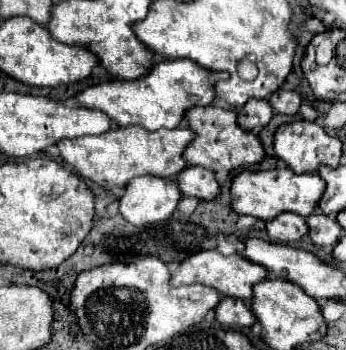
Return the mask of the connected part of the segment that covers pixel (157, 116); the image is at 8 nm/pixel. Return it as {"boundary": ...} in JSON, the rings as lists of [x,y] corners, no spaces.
{"boundary":[[[176,59],[176,61],[160,61],[152,65],[152,69],[134,81],[114,79],[98,85],[90,85],[84,91],[76,93],[76,103],[86,109],[100,109],[110,117],[114,125],[140,125],[148,131],[158,131],[162,127],[174,129],[180,125],[184,111],[210,105],[214,101],[214,83],[224,79],[224,73],[212,75],[204,67],[196,65],[192,59]]]}

